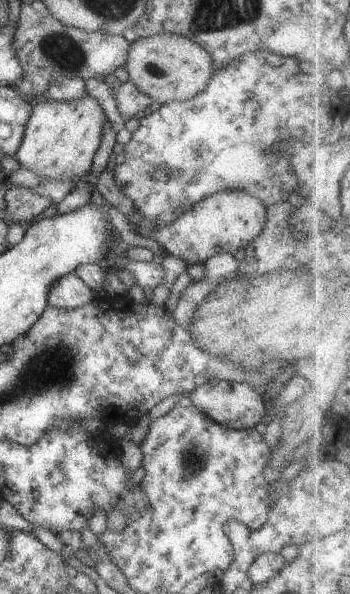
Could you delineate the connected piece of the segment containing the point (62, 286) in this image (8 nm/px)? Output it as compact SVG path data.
M75 273L60 277L48 291L48 306L55 308L78 308L93 299L93 291Z

